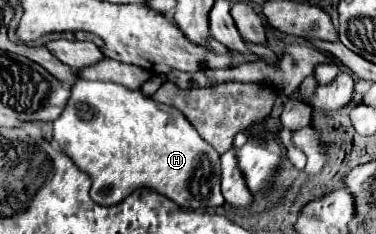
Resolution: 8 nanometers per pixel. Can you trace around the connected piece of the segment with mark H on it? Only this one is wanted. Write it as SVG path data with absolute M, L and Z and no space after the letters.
M76 81L72 95L62 115L54 121L54 139L60 149L92 179L90 197L100 205L116 205L138 187L152 187L180 207L208 209L224 205L220 193L220 155L204 141L192 123L174 107L146 97L142 91L132 91L118 83Z

